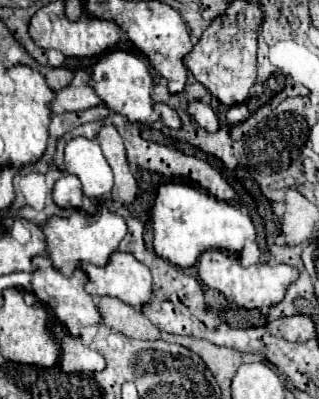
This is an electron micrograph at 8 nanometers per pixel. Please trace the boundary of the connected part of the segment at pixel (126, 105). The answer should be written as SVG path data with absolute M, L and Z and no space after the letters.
M113 50L105 56L101 56L95 66L91 68L91 88L101 98L103 106L109 110L127 116L129 122L141 122L141 124L153 124L159 120L159 114L153 110L151 102L151 90L153 90L153 78L141 58L137 58L131 52Z

